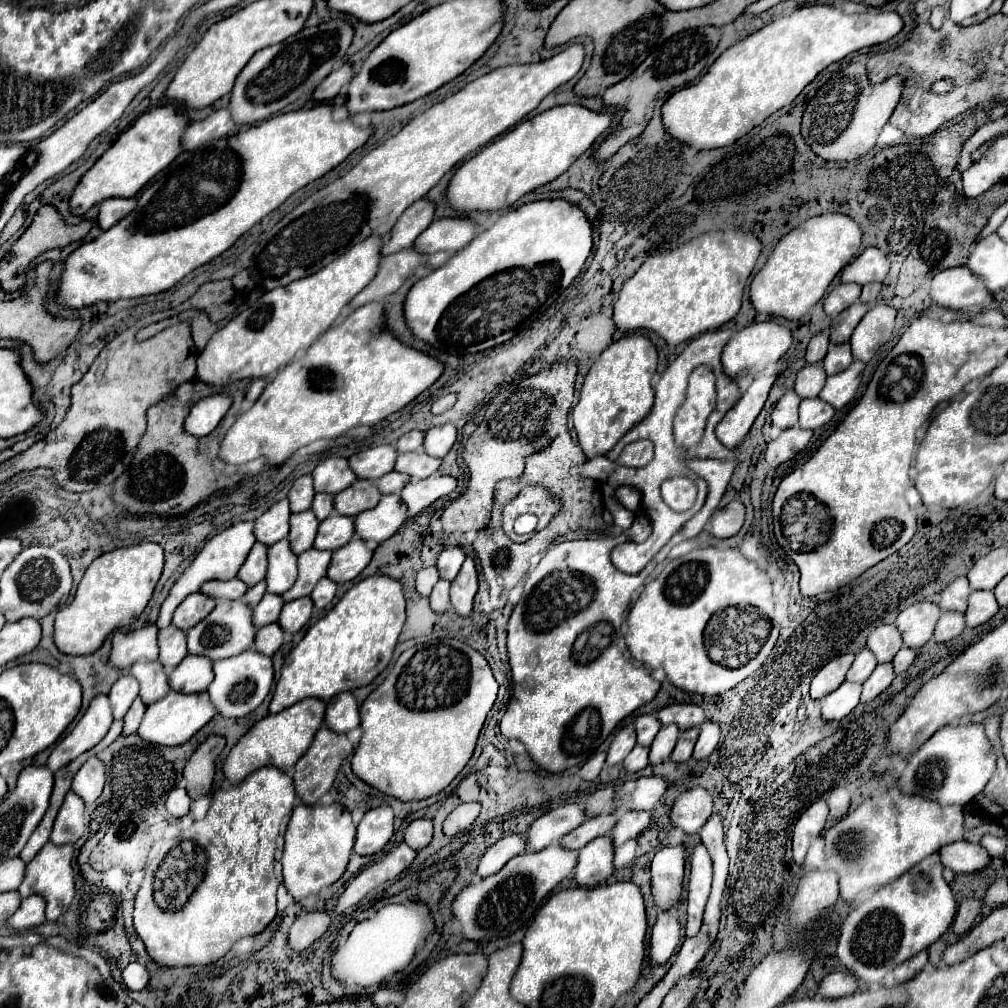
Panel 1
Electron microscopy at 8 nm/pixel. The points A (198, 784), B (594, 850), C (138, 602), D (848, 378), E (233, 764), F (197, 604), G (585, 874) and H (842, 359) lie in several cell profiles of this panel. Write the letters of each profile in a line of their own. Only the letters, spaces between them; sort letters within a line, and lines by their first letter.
A
B G
C
D
E
F
H

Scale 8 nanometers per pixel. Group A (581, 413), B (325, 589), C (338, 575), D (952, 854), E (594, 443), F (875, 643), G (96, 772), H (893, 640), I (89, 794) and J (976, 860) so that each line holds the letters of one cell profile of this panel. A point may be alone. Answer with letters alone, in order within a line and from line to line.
A E
B
C
D J
F H
G I

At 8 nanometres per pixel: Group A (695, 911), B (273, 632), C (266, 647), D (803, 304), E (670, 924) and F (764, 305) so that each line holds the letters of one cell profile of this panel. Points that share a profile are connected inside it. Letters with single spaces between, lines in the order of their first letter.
A
B C
D F
E

